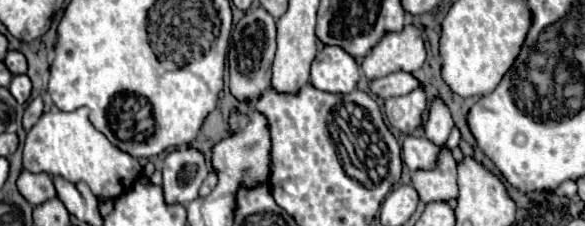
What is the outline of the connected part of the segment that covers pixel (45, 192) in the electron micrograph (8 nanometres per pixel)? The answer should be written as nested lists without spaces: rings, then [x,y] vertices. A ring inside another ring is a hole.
[[[23,171],[19,181],[17,181],[17,187],[19,187],[21,195],[33,207],[37,207],[37,205],[57,197],[57,191],[53,187],[53,179],[47,173],[29,173],[29,171]]]

